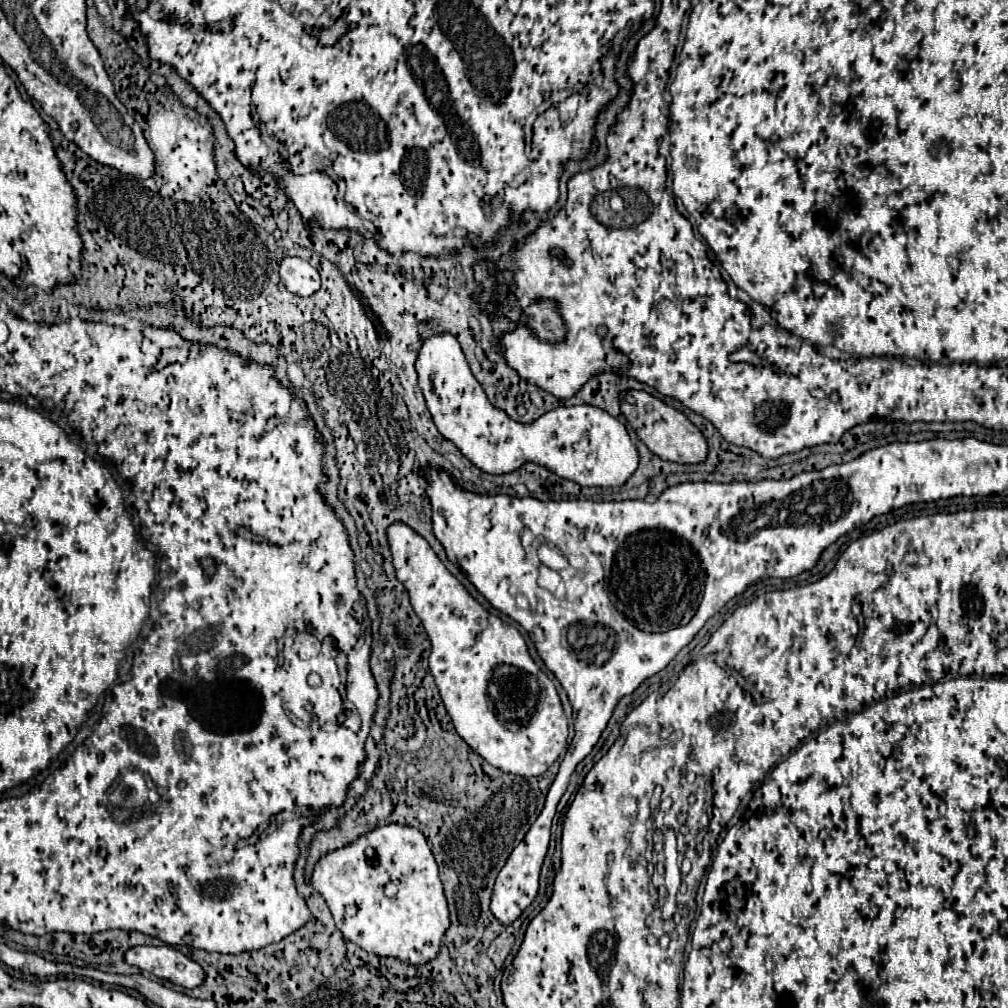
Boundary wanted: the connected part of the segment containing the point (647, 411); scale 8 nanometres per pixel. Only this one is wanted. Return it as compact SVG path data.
M623 392L621 396L621 412L627 422L633 426L637 436L647 444L647 448L657 454L661 460L677 462L677 464L701 464L707 460L709 444L701 430L679 410L663 404L659 398L653 398L647 392Z

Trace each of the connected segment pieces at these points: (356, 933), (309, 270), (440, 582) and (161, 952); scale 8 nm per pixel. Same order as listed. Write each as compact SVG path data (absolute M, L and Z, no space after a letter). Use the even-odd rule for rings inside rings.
M401 824L375 828L351 846L323 856L315 866L311 886L323 894L345 940L365 952L397 958L411 966L427 964L439 956L451 920L435 858L419 830ZM387 882L399 886L397 900L393 902L383 894ZM353 906L357 908L355 914L349 912Z
M285 258L281 262L281 282L291 294L297 296L311 296L319 290L321 280L317 268L313 268L303 258Z
M393 524L387 534L397 580L407 588L413 610L429 634L433 646L429 668L457 734L479 752L481 758L507 774L525 778L545 774L567 746L567 718L553 682L531 660L523 636L517 628L505 626L495 614L489 614L475 598L471 598L463 584L439 562L427 540L417 532L405 524Z
M139 946L127 952L127 964L151 972L183 988L197 988L205 982L203 968L171 946Z

